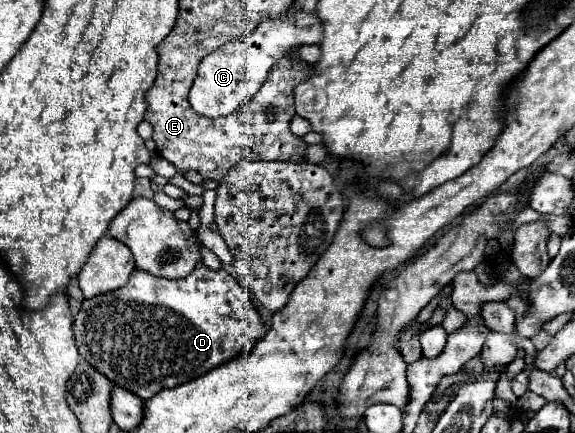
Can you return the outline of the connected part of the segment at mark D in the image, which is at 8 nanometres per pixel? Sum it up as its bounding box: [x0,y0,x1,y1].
[72,262,266,400]

